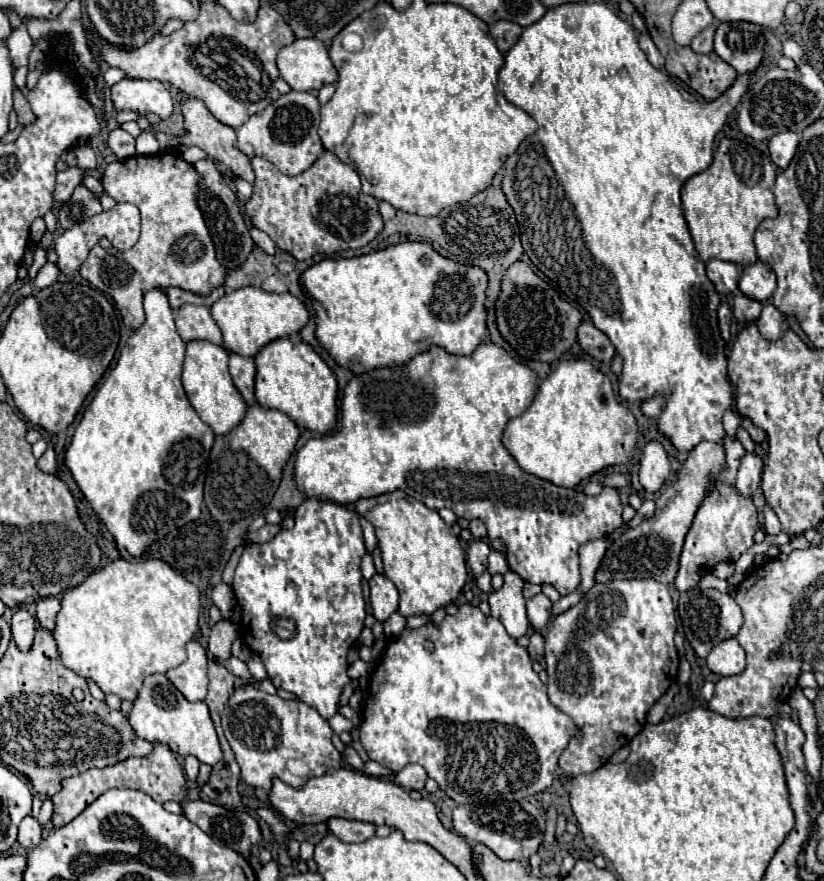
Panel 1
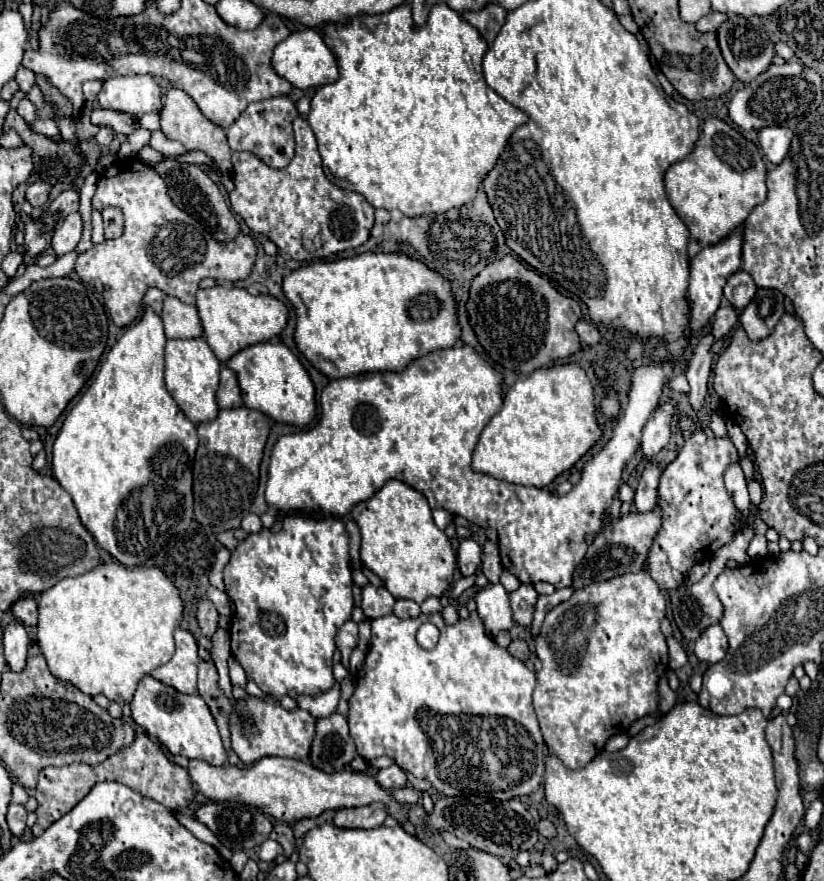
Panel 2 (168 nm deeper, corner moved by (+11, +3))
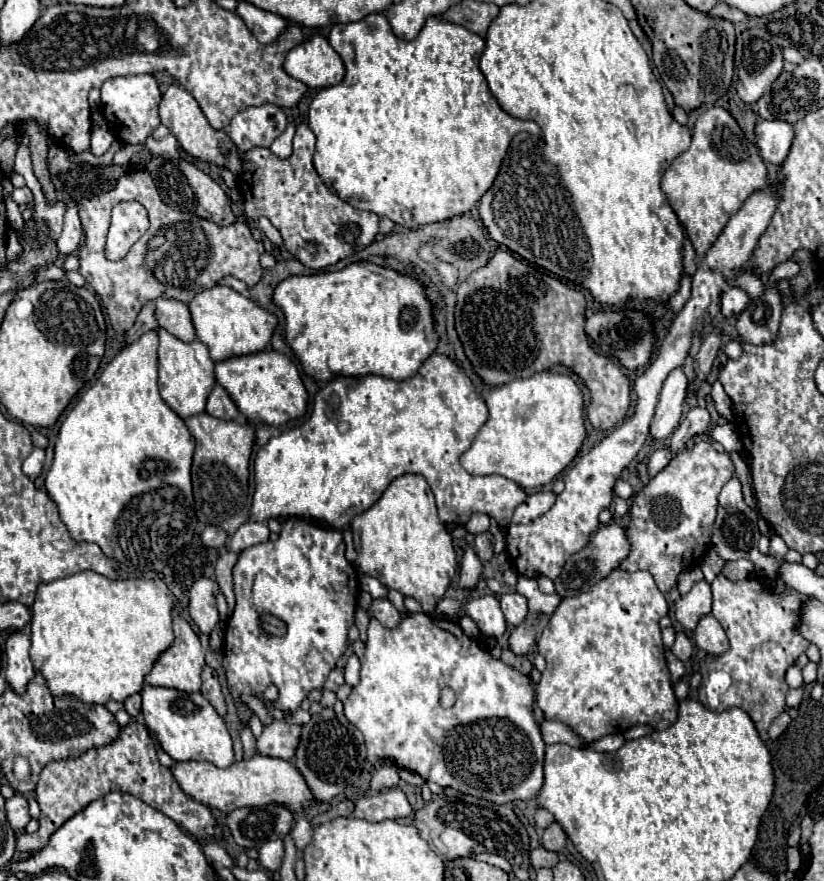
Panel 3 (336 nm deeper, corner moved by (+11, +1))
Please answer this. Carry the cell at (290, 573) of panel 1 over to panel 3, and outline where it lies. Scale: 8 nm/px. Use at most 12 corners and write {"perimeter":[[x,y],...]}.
{"perimeter":[[341,533],[241,551],[223,667],[295,711],[349,645]]}

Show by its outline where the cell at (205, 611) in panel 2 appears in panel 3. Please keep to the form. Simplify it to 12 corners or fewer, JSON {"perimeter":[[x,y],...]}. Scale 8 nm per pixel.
{"perimeter":[[201,577],[189,591],[189,615],[201,633],[219,621],[217,581]]}

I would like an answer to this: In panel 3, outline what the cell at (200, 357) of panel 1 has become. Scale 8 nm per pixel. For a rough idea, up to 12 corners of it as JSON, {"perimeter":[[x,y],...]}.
{"perimeter":[[161,327],[159,391],[183,419],[203,413],[215,363],[199,339]]}

